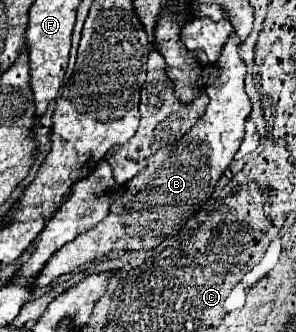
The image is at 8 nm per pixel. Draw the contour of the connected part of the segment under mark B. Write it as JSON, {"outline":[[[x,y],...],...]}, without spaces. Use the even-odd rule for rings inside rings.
{"outline":[[[232,33],[224,45],[222,57],[210,67],[210,77],[206,83],[210,105],[196,125],[182,139],[164,145],[148,157],[146,169],[128,183],[128,189],[122,189],[122,193],[116,195],[104,221],[94,225],[94,229],[80,233],[74,241],[70,241],[70,245],[64,245],[58,253],[54,253],[54,257],[50,257],[36,279],[36,287],[46,287],[56,277],[72,273],[80,265],[102,259],[112,251],[156,247],[164,237],[176,235],[184,221],[204,205],[204,199],[210,199],[220,175],[232,163],[240,147],[244,137],[244,121],[252,109],[244,91],[246,65],[238,55],[238,43],[238,35]]]}

